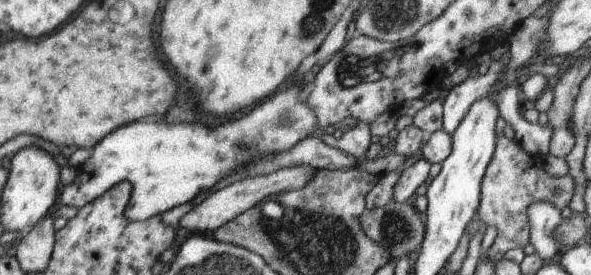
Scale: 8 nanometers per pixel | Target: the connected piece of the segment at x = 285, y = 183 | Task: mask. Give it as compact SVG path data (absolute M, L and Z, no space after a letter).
M290 166L290 168L282 168L268 175L257 175L244 178L244 180L238 180L230 184L230 186L216 190L208 195L205 201L200 202L198 206L194 206L188 214L184 214L180 218L179 225L182 228L186 228L186 230L192 230L192 232L197 231L199 234L208 234L224 226L224 224L228 224L230 220L234 220L239 214L248 212L252 206L256 206L266 196L280 194L280 192L292 192L292 190L304 188L314 178L314 172L316 170L318 168L310 168L310 166Z

